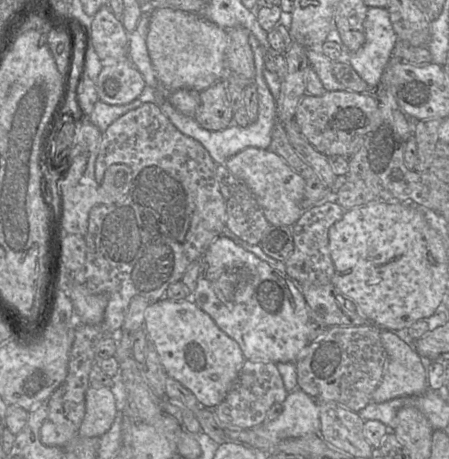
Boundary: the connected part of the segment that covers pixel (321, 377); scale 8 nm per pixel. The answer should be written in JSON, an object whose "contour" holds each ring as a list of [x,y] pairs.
{"contour":[[[372,324],[328,327],[305,347],[294,365],[298,389],[316,401],[336,402],[358,413],[372,401],[372,395],[385,373],[386,351],[381,341],[381,328]]]}

